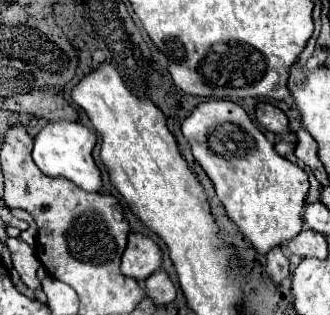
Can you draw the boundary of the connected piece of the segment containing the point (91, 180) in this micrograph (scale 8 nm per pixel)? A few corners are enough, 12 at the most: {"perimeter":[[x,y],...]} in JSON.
{"perimeter":[[49,123],[33,161],[49,177],[99,191],[95,133],[81,123]]}

